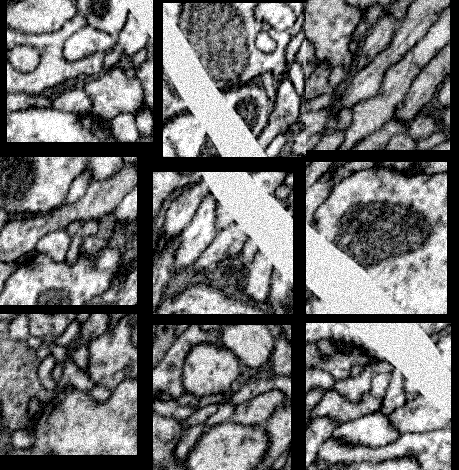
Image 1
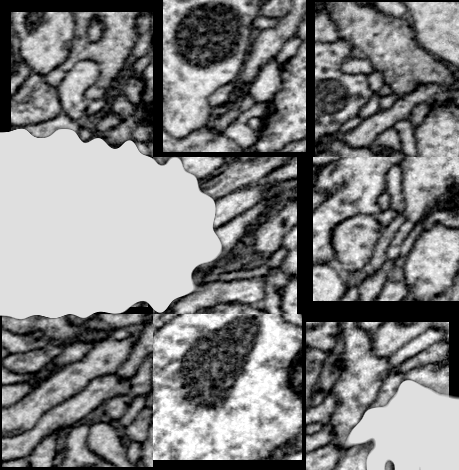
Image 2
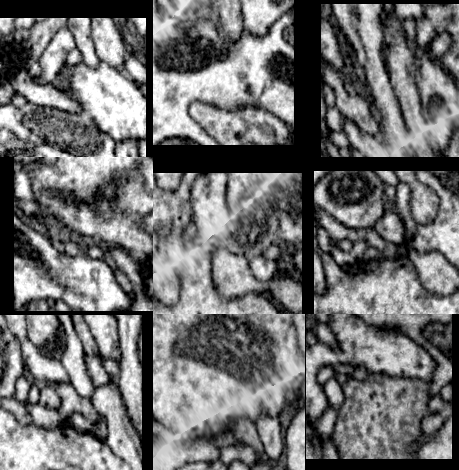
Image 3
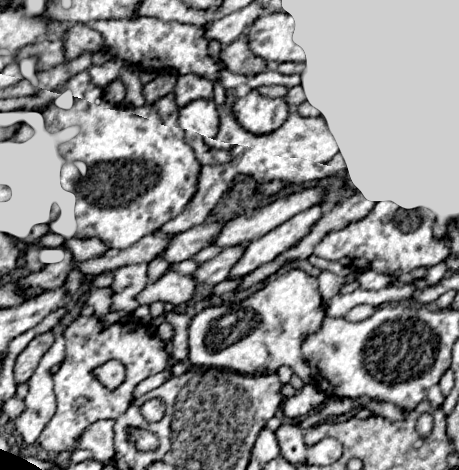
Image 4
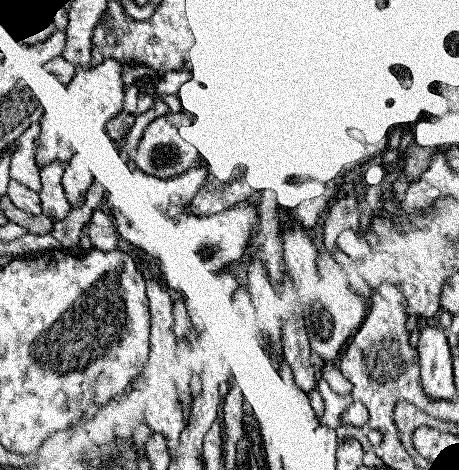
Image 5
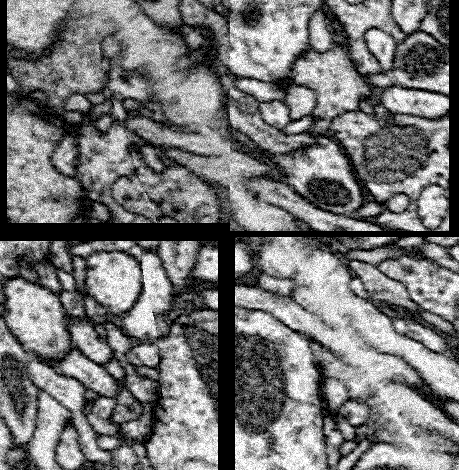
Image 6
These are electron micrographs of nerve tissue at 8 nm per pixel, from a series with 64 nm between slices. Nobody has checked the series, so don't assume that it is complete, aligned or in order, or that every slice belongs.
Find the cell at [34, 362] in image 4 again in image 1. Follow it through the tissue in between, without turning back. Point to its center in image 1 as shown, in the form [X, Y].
[382, 34]

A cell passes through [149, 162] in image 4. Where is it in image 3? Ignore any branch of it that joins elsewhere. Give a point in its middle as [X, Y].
[199, 348]

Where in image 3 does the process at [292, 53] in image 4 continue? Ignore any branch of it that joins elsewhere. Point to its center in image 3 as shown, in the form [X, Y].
[114, 101]

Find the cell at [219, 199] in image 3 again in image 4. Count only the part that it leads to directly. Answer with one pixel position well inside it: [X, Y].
[265, 447]

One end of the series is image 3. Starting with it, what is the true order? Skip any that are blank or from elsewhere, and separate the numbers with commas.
3, 5, 6, 1, 2, 4

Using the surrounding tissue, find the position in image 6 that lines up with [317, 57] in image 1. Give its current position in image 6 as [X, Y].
[402, 284]

